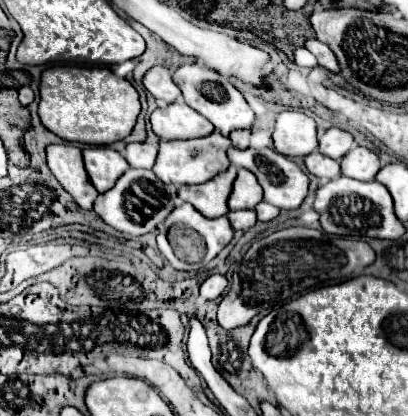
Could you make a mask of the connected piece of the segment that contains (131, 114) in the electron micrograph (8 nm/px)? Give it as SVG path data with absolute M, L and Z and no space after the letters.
M55 65L41 73L41 123L55 135L71 143L111 145L125 139L141 111L139 93L127 81L117 77L107 67Z

